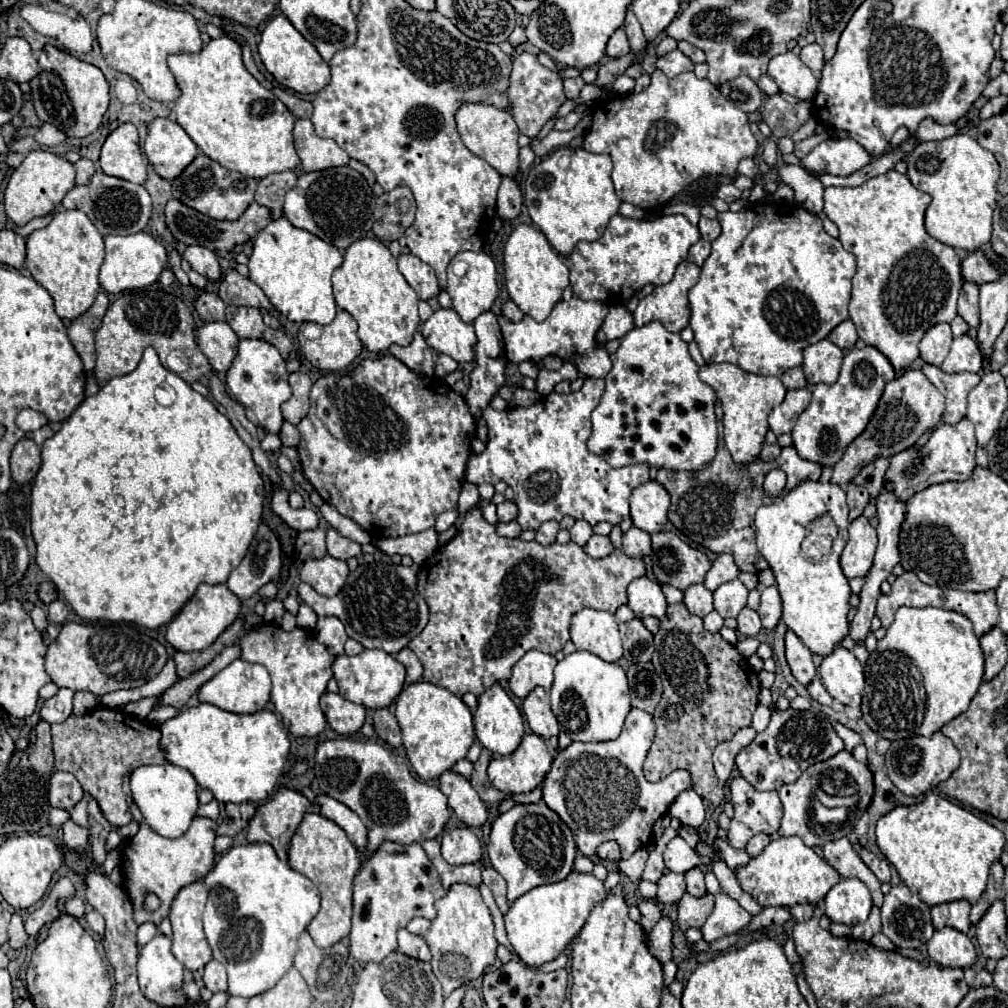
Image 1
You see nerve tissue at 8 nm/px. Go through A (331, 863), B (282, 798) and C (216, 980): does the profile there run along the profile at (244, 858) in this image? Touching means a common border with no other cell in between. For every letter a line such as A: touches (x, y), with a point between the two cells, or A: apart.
A: touches (314, 885)
B: touches (272, 847)
C: touches (225, 970)

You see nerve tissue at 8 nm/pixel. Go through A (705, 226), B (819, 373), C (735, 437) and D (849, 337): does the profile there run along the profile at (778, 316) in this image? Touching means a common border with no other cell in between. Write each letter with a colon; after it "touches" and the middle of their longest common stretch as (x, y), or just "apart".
A: touches (720, 229)
B: touches (809, 345)
C: touches (743, 369)
D: touches (836, 326)

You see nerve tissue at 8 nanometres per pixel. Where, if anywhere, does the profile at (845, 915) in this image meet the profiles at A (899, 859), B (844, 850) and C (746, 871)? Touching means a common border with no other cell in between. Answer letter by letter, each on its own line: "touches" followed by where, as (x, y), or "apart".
A: apart
B: touches (864, 883)
C: touches (830, 889)

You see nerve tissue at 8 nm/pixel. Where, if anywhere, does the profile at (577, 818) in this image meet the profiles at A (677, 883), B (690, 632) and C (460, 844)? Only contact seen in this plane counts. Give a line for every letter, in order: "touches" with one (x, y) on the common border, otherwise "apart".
A: apart
B: touches (647, 753)
C: apart

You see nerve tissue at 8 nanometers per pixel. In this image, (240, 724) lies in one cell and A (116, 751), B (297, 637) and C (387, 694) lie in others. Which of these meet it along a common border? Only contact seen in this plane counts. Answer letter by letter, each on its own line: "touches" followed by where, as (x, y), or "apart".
A: touches (163, 745)
B: touches (281, 721)
C: apart

